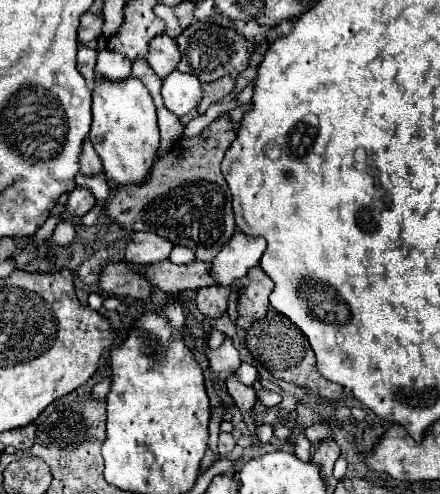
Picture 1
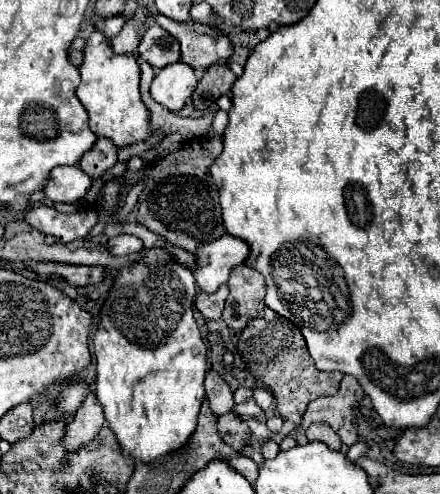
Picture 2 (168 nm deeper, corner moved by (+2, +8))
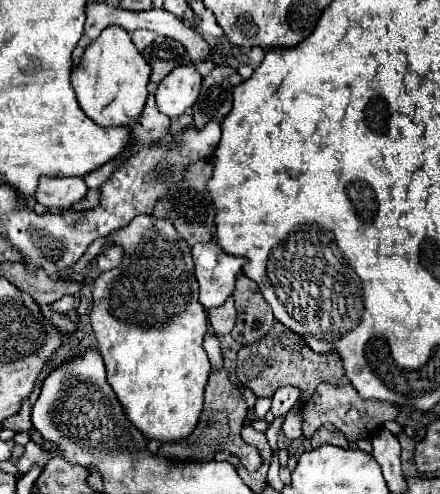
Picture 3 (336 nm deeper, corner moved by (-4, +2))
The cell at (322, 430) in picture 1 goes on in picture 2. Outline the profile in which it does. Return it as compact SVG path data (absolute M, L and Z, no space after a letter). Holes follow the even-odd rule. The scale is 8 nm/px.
M345 376L335 396L317 398L309 404L301 428L309 428L315 422L329 424L343 444L353 446L357 442L357 424L353 418L353 406L363 398L363 388L353 376Z

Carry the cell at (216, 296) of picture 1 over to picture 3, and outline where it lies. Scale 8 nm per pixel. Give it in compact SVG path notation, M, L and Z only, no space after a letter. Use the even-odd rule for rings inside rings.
M227 298L223 306L219 308L211 308L209 312L209 322L215 330L217 336L221 334L229 334L235 326L235 306L233 306L233 298Z

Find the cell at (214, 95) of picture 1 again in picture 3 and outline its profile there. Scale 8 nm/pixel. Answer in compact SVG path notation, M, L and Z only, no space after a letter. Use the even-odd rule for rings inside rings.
M215 66L205 78L201 86L201 94L193 106L193 124L203 128L207 122L223 118L231 112L231 90L241 82L237 70L229 66Z

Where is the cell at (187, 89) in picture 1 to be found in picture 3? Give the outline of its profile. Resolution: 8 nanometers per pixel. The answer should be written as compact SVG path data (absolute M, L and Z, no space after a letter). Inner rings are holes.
M195 64L175 66L175 70L171 70L171 74L167 74L167 78L163 78L163 82L157 86L157 108L169 118L181 116L189 106L195 104L201 90L201 80L203 78Z

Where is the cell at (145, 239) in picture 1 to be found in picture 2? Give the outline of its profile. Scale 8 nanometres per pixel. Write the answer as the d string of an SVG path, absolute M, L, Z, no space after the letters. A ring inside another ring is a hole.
M119 234L119 236L115 236L115 240L111 238L107 242L107 248L109 248L109 252L115 252L115 256L125 256L131 252L141 252L143 240L137 236L131 236L131 234Z

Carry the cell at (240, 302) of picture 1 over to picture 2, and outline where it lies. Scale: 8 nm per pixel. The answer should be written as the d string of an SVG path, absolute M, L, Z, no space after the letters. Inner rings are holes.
M239 264L233 268L229 276L229 298L225 302L223 320L231 330L241 332L249 320L261 318L265 310L265 278L261 272L249 268L247 264Z

